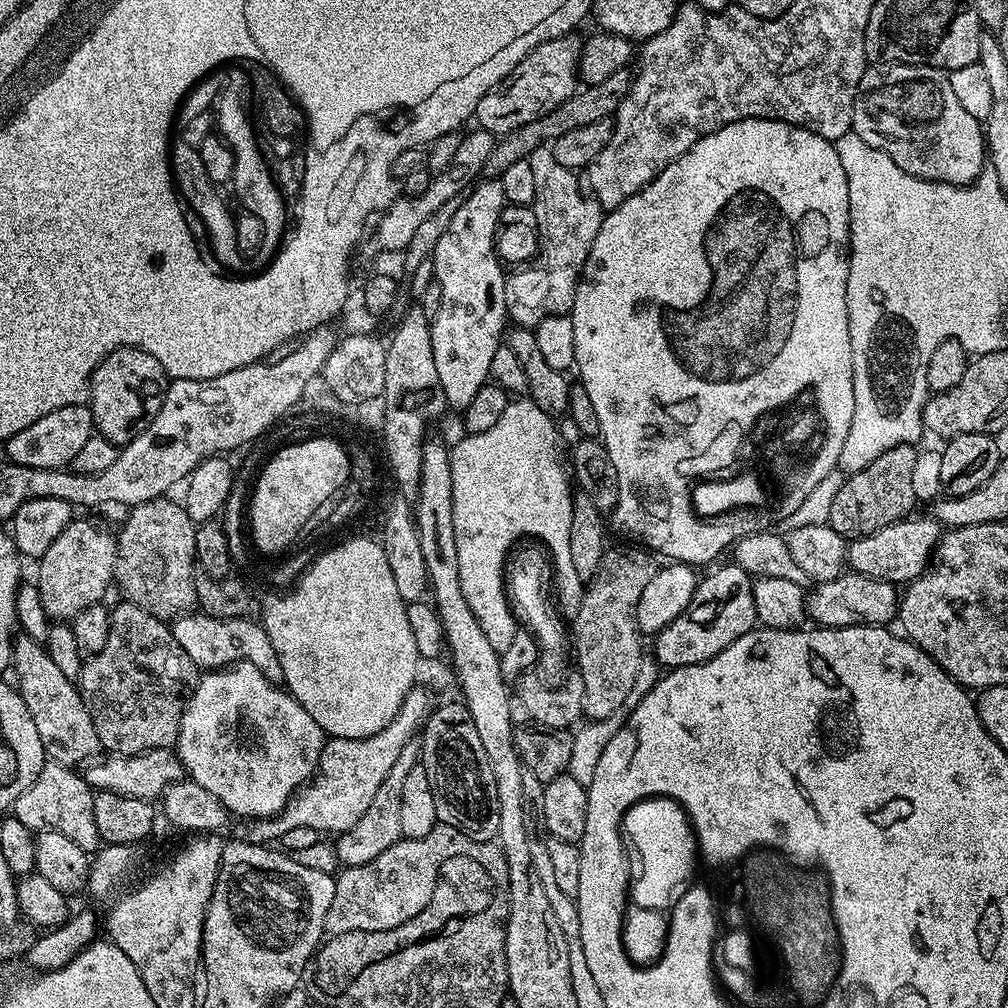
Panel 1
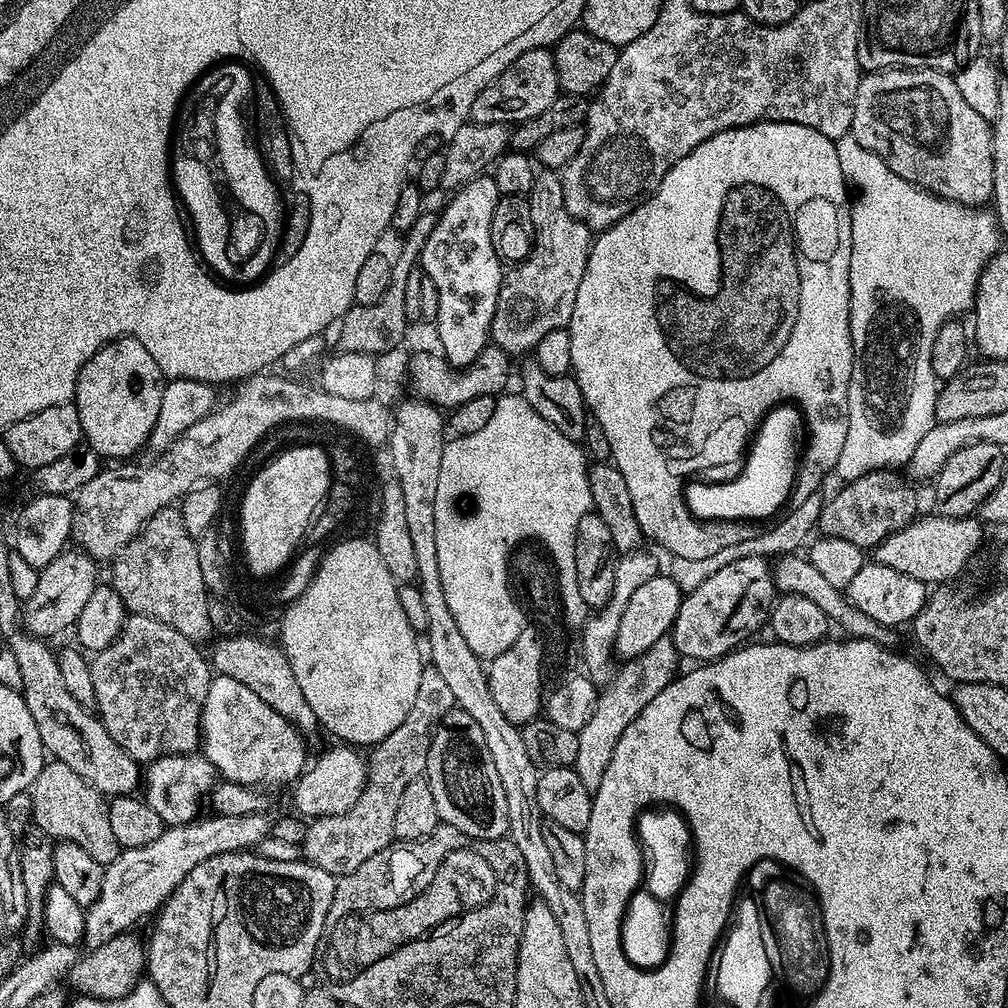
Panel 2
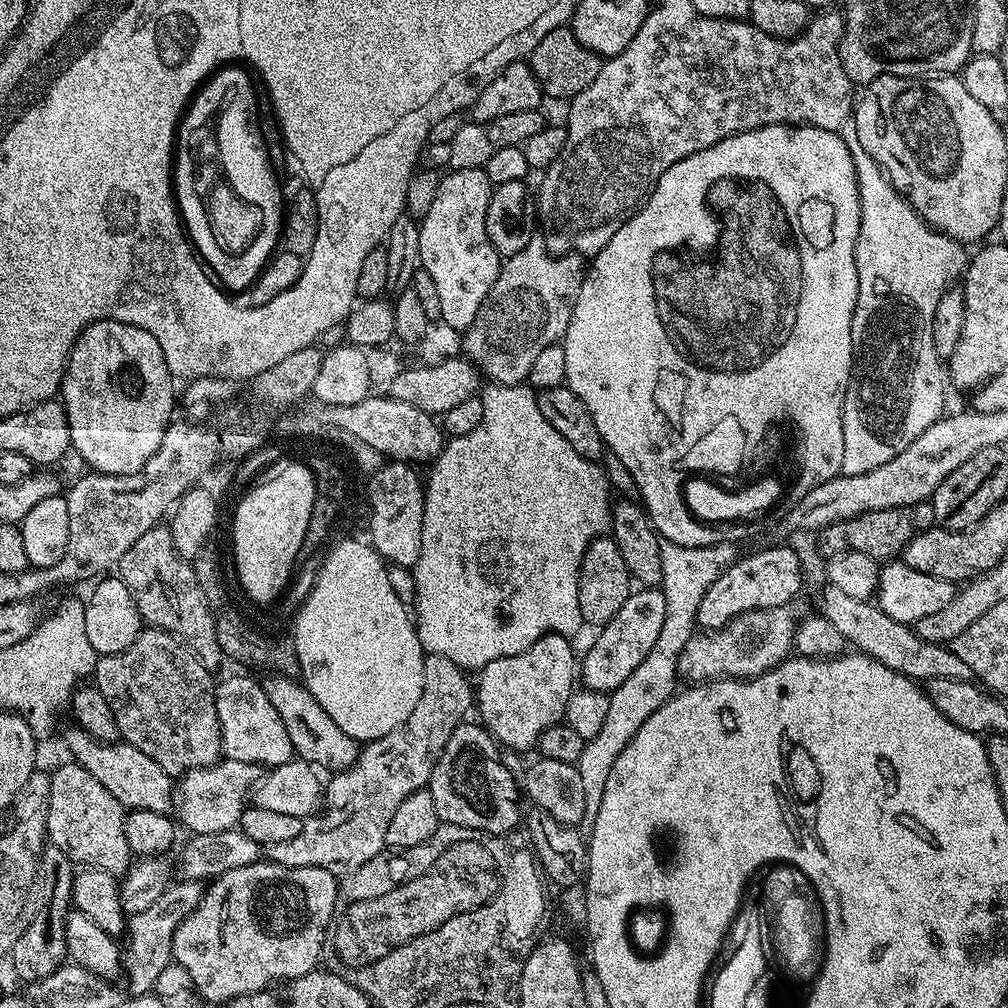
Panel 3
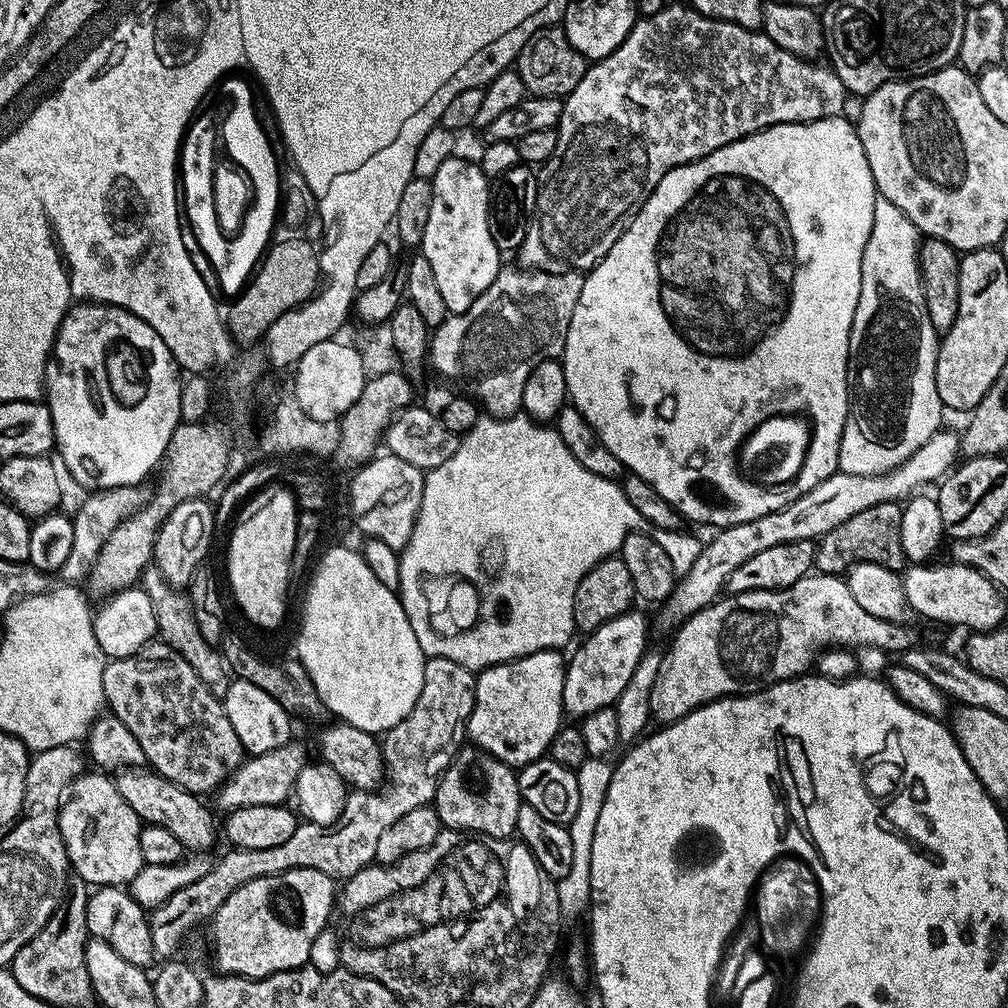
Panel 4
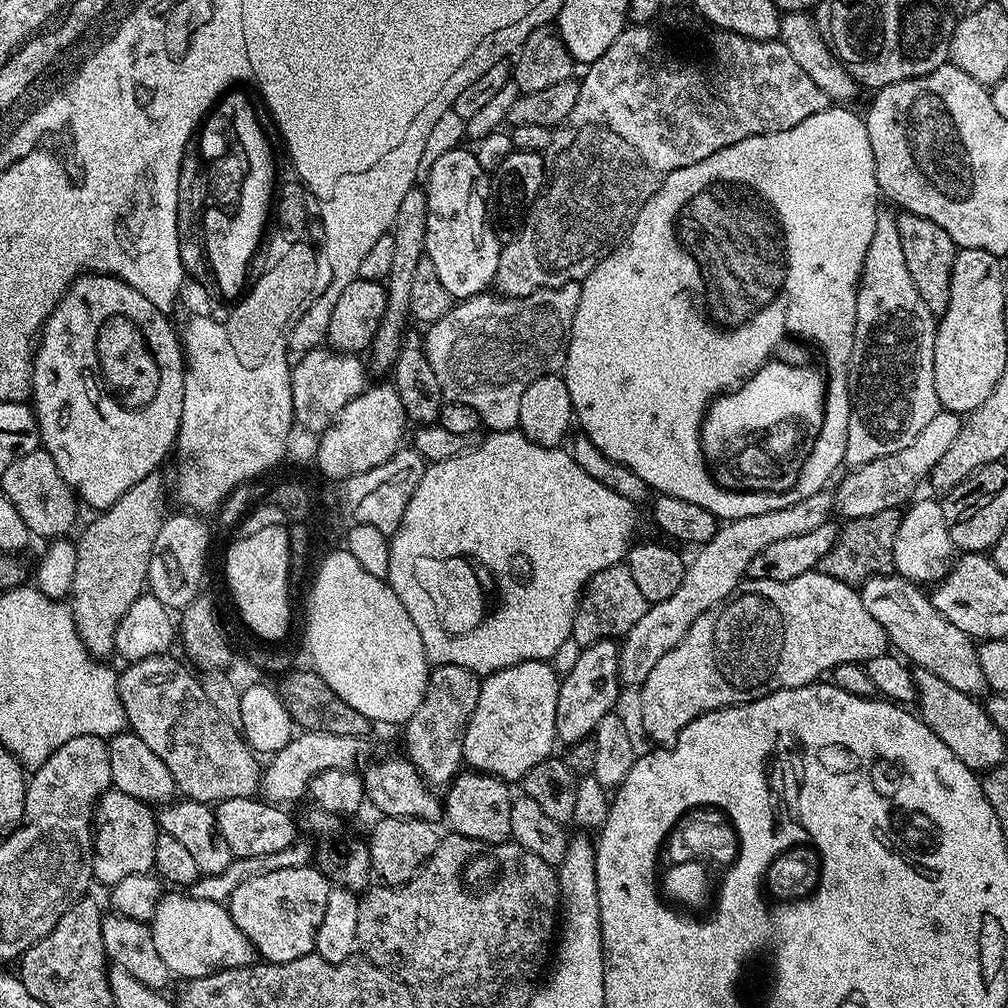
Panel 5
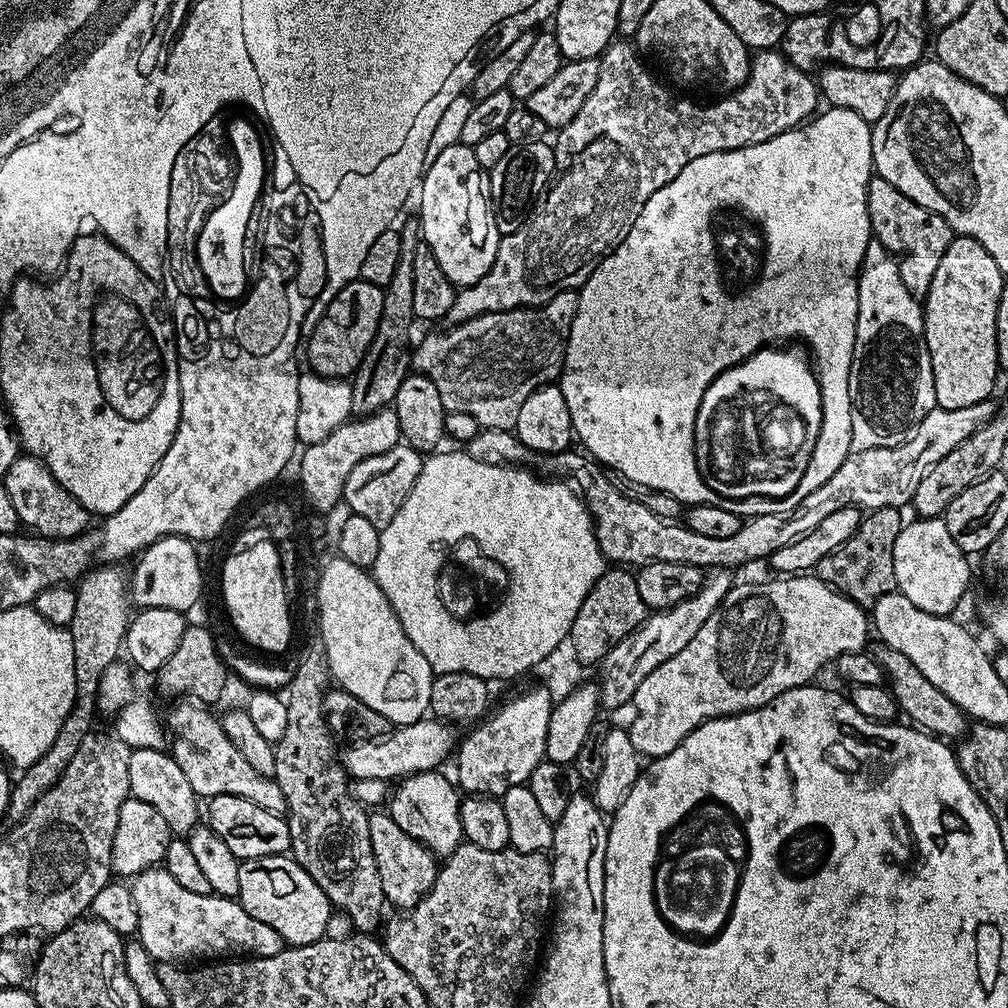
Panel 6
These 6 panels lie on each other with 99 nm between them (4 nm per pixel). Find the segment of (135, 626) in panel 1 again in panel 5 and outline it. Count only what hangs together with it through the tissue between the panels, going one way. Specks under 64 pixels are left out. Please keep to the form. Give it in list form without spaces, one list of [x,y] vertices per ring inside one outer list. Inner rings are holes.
[[[172,654],[151,656],[129,663],[125,667],[128,669],[119,673],[118,694],[128,719],[127,727],[142,738],[162,762],[166,762],[170,774],[174,774],[176,790],[181,797],[209,806],[230,798],[255,797],[262,788],[262,764],[256,761],[259,760],[257,753],[245,742],[239,727],[222,718],[214,702],[206,698],[206,690],[200,688],[197,673],[187,663],[179,664],[174,657]]]

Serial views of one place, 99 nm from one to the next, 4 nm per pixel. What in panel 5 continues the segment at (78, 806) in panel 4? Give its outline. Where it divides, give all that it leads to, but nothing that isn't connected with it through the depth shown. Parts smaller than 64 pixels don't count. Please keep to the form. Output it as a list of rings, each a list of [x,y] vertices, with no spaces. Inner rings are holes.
[[[109,790],[104,793],[96,802],[96,810],[94,813],[94,831],[92,834],[92,874],[95,883],[98,885],[105,884],[111,886],[122,882],[122,878],[127,878],[129,874],[142,874],[143,872],[151,873],[154,869],[154,846],[156,845],[156,838],[158,835],[158,816],[149,805],[145,804],[143,800],[138,798],[130,798],[130,794],[122,794],[115,790]]]

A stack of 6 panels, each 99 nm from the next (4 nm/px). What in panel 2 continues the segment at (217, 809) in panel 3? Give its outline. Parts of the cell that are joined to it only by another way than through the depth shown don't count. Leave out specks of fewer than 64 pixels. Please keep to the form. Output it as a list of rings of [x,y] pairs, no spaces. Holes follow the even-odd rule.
[[[203,754],[163,756],[151,761],[142,776],[142,798],[166,826],[190,824],[201,815],[200,803],[218,783],[218,773]]]

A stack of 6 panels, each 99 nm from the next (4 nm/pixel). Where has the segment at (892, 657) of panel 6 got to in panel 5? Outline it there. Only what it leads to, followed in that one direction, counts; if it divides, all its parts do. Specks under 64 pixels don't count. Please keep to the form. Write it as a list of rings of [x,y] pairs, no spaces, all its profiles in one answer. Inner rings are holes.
[[[912,668],[912,677],[916,683],[916,704],[918,715],[946,746],[958,762],[971,768],[977,774],[983,774],[990,768],[996,768],[1006,759],[1004,752],[1005,733],[994,726],[987,707],[977,697],[966,694],[962,690],[954,690],[950,682],[942,682],[938,674],[930,674],[925,668]]]

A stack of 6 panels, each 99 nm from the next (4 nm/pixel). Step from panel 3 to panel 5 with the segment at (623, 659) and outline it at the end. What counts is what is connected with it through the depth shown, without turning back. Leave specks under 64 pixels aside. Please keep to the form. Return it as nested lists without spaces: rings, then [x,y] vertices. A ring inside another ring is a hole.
[[[615,639],[599,640],[593,644],[581,647],[576,656],[576,661],[572,664],[572,669],[568,673],[563,673],[560,689],[558,690],[558,706],[554,714],[556,723],[556,739],[561,745],[567,746],[586,740],[596,731],[598,722],[606,718],[606,714],[613,711],[617,706],[616,699],[620,696],[622,685],[620,682],[620,649]]]

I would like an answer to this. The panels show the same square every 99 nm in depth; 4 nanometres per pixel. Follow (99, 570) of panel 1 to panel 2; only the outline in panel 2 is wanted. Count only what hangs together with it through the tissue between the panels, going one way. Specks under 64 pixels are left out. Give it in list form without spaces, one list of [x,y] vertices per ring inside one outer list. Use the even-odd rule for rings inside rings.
[[[65,550],[54,558],[54,562],[40,569],[38,590],[34,590],[34,594],[30,594],[30,598],[22,604],[25,629],[41,638],[56,636],[67,628],[69,631],[75,625],[78,614],[82,614],[82,606],[86,606],[90,594],[94,594],[98,586],[96,567],[97,561],[87,551]]]

